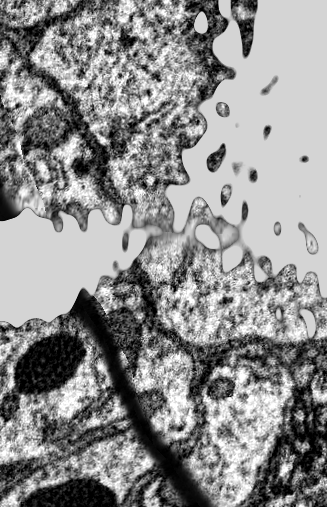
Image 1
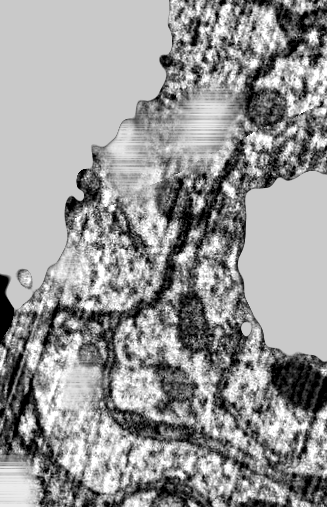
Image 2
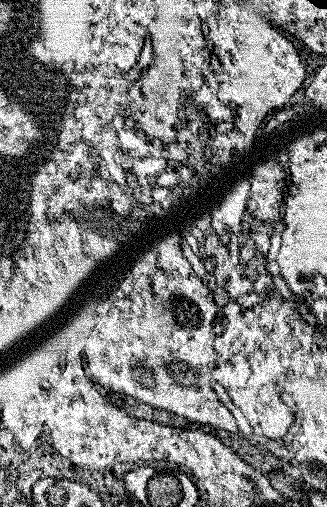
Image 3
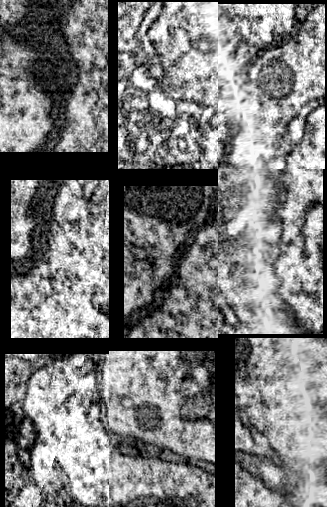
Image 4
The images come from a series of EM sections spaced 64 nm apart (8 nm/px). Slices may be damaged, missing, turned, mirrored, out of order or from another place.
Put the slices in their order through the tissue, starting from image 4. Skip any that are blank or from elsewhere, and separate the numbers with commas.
4, 3, 2, 1

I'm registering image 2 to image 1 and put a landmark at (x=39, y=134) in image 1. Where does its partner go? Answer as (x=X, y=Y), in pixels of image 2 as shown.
(x=271, y=114)

